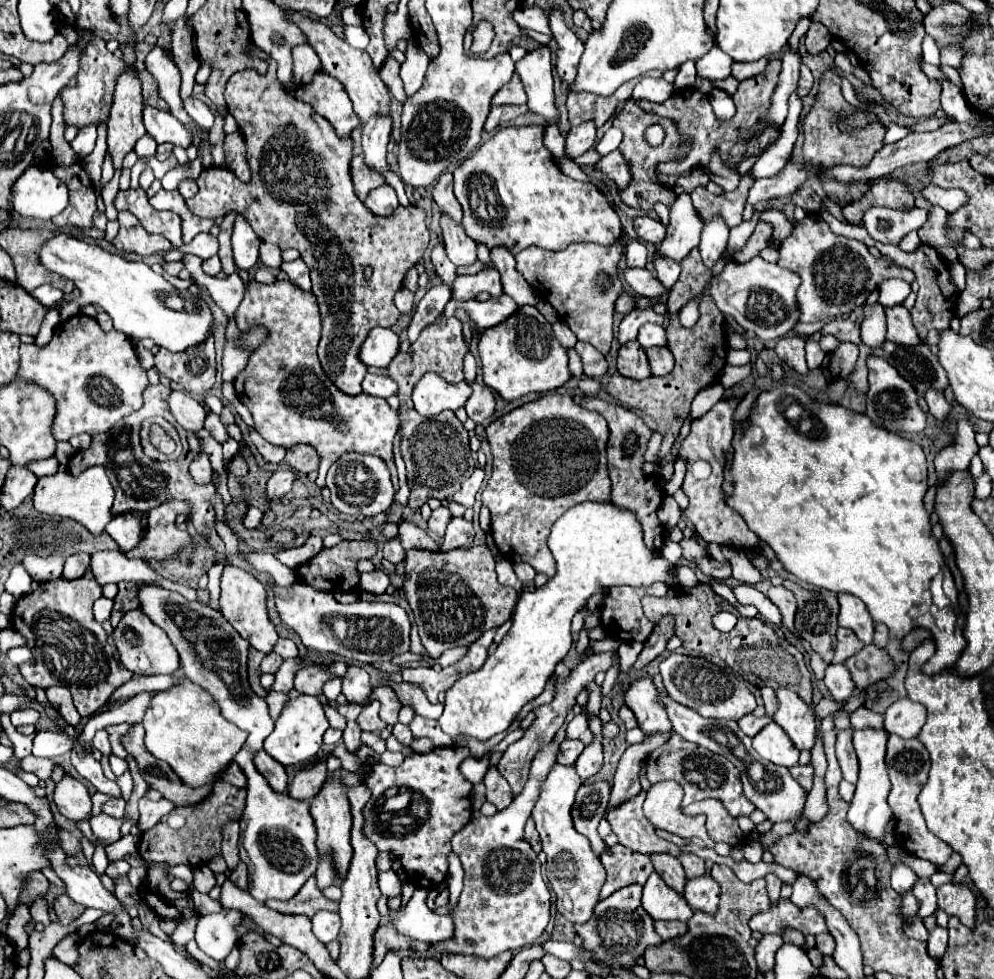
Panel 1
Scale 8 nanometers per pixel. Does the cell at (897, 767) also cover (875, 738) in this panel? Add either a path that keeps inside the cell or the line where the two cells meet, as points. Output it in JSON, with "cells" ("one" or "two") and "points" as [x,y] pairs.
{"cells":"two","points":[[889,734],[885,762],[891,781],[888,802],[894,814],[894,829]]}

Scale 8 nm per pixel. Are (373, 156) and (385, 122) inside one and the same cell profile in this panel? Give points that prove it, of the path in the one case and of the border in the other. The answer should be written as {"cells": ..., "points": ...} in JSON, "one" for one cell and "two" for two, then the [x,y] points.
{"cells":"one","points":[[375,137]]}

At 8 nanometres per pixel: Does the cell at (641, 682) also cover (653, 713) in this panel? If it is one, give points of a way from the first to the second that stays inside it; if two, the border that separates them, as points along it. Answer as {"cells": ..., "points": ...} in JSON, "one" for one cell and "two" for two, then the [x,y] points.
{"cells":"one","points":[[643,698]]}

